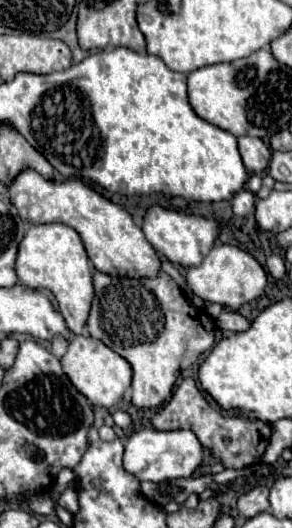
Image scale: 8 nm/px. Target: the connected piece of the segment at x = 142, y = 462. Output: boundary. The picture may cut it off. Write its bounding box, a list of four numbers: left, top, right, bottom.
[123,429,203,483]

